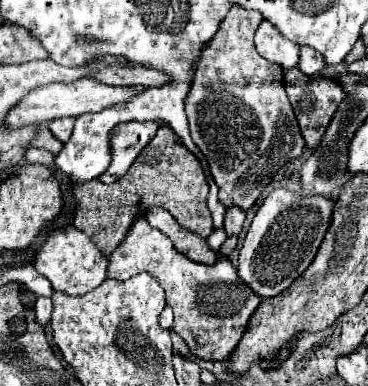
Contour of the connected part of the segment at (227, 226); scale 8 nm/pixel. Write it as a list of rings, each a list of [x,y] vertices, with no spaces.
[[[228,208],[226,210],[226,218],[224,218],[224,230],[228,236],[240,236],[242,228],[244,228],[244,212],[240,208]]]

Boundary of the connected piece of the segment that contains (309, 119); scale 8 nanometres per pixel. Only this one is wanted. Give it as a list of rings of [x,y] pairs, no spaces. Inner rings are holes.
[[[298,68],[292,70],[284,70],[284,84],[286,84],[286,94],[290,98],[290,104],[294,108],[294,114],[298,118],[300,124],[300,132],[306,140],[308,148],[318,146],[320,138],[324,136],[338,104],[344,98],[344,90],[342,86],[334,80],[334,78],[326,78],[326,76],[304,76]]]

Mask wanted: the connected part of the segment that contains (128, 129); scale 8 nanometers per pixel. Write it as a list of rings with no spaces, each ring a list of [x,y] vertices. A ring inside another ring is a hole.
[[[122,122],[114,126],[110,134],[110,144],[112,144],[112,164],[110,168],[100,176],[104,184],[112,184],[126,170],[132,166],[134,158],[144,150],[144,146],[154,138],[158,130],[156,122]]]

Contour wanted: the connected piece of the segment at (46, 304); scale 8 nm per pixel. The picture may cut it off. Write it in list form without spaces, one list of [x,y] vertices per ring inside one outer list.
[[[38,296],[34,310],[36,310],[36,320],[42,326],[48,326],[50,324],[50,312],[52,312],[52,300],[48,296]]]

